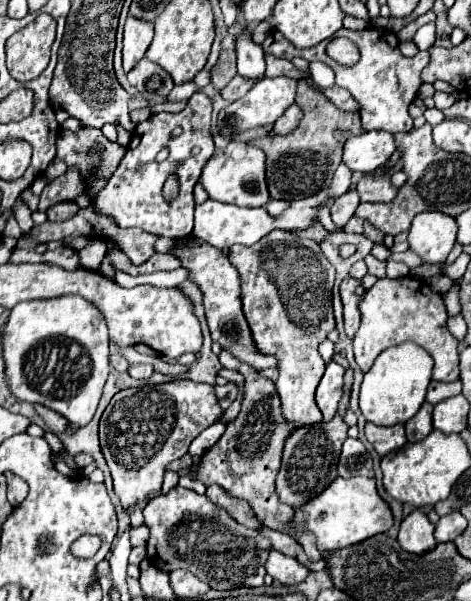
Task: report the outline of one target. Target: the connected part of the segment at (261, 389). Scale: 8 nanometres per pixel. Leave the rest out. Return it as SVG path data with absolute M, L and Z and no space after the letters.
M223 349L219 353L219 363L224 368L239 371L245 378L245 399L243 399L241 411L227 425L227 431L223 433L223 437L207 453L203 453L203 457L197 463L197 471L179 473L179 477L195 475L197 481L201 481L203 485L217 483L225 491L229 491L229 495L249 501L257 519L261 519L261 523L265 527L295 537L297 543L309 555L309 559L319 561L321 553L317 549L315 535L309 531L297 531L291 527L291 523L295 519L295 511L287 505L281 505L281 501L277 499L277 493L275 493L275 477L277 477L279 465L281 465L281 451L283 451L283 443L289 435L289 427L285 427L285 421L281 419L281 405L279 405L281 401L279 401L275 383L271 379L267 379L265 375L261 375L251 365L235 359L227 349Z

